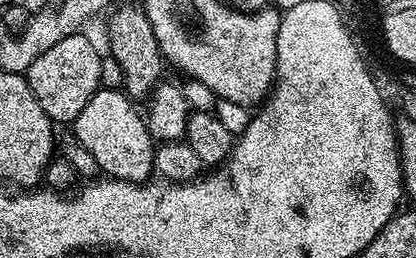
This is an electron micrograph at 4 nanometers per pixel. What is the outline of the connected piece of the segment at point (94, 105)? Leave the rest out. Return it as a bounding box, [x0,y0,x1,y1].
[72,87,156,184]

